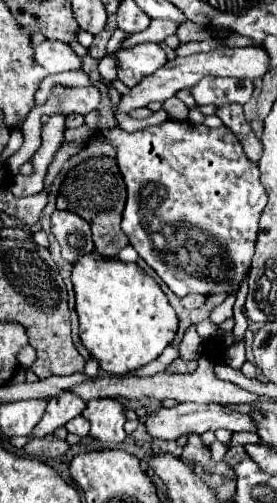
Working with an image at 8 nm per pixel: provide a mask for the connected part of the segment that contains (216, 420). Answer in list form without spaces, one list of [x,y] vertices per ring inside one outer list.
[[[186,402],[186,404],[178,404],[174,408],[160,408],[156,412],[152,412],[146,420],[146,428],[148,432],[154,436],[154,438],[164,438],[164,440],[176,440],[184,434],[190,434],[190,432],[198,432],[198,434],[204,434],[208,430],[220,430],[220,428],[226,428],[230,432],[238,432],[238,430],[246,430],[246,432],[258,432],[256,424],[254,424],[254,418],[248,416],[248,414],[240,414],[240,412],[234,412],[230,410],[228,406],[224,404],[196,404],[196,402]]]

